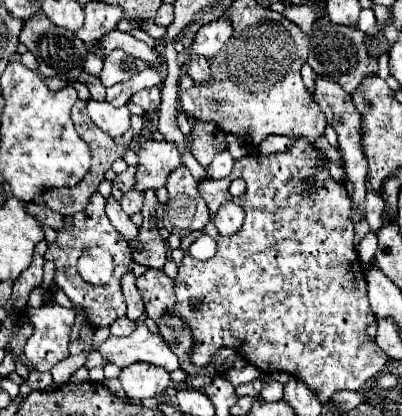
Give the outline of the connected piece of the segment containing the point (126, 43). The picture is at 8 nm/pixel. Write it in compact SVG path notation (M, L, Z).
M119 29L109 31L105 37L101 37L101 39L95 43L95 47L97 47L99 51L103 51L103 55L109 55L113 49L123 49L125 53L143 59L147 65L159 65L159 63L161 63L161 61L159 61L159 53L157 53L155 49L147 47L143 41L135 39L135 37L129 35L129 33L123 33L123 31L119 31Z

